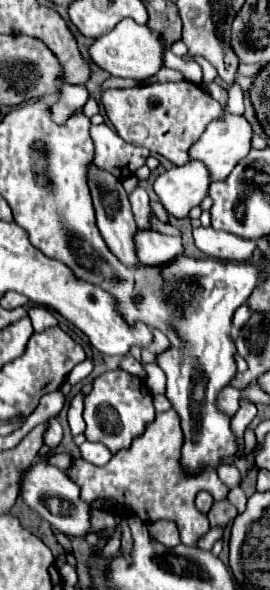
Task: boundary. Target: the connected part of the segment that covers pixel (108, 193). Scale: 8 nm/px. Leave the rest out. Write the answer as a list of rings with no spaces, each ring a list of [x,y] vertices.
[[[94,163],[88,165],[88,187],[90,187],[90,195],[92,195],[92,203],[94,203],[94,211],[96,211],[96,223],[100,229],[102,239],[106,241],[108,249],[126,265],[126,267],[134,267],[140,261],[136,259],[134,253],[134,243],[132,243],[132,233],[136,229],[134,225],[134,217],[130,217],[130,203],[128,203],[128,193],[124,191],[122,183],[108,171],[96,167]]]

